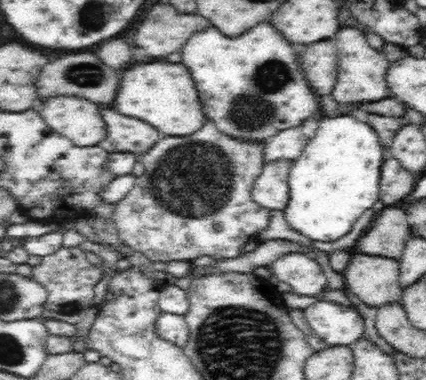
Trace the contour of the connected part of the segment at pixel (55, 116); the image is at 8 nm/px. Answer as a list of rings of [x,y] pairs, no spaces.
[[[57,95],[57,97],[49,97],[41,101],[36,110],[49,128],[71,140],[75,145],[97,145],[103,139],[103,120],[99,121],[97,105],[93,105],[87,99],[79,99],[75,95]]]

